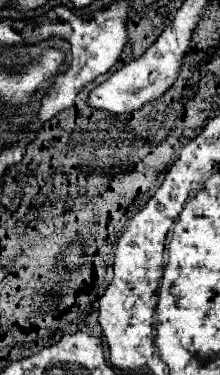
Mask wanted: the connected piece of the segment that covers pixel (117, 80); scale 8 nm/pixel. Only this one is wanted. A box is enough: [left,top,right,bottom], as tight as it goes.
[86,36,190,114]

